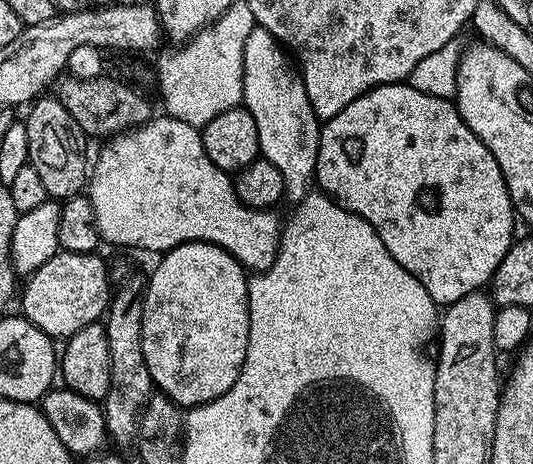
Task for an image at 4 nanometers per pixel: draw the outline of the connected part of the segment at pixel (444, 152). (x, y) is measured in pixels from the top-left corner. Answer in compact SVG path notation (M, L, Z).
M410 82L382 84L370 92L365 92L360 98L356 98L356 102L344 106L340 114L325 121L317 137L318 156L314 159L313 171L313 175L318 176L317 187L344 210L363 216L376 230L376 234L380 234L380 242L388 246L388 254L392 254L392 258L396 258L396 262L400 262L400 266L404 266L408 274L412 274L422 283L424 290L428 290L435 304L439 306L455 304L460 298L485 289L494 279L494 271L498 269L504 254L508 254L516 239L514 204L510 200L504 174L500 174L500 166L496 166L496 158L492 158L488 146L484 146L484 142L480 142L480 138L476 138L476 134L468 130L464 118L460 118L457 107L449 99L421 93L414 89Z

